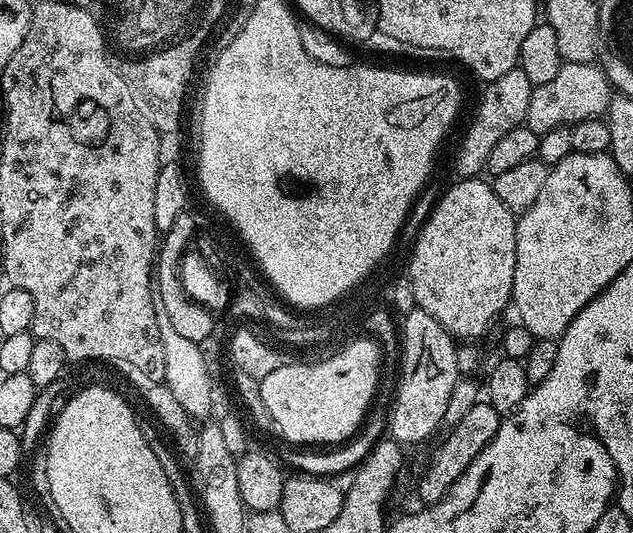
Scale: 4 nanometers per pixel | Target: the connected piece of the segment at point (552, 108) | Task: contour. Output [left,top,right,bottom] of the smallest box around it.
[526,63,614,134]

